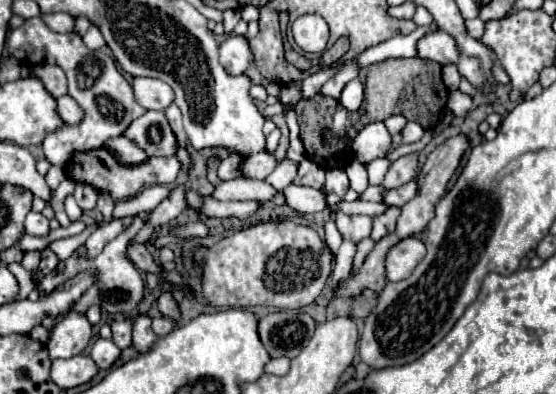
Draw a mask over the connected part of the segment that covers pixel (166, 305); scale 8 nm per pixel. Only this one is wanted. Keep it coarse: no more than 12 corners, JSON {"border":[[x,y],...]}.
{"border":[[170,292],[158,298],[158,310],[174,322],[180,320],[180,308]]}

